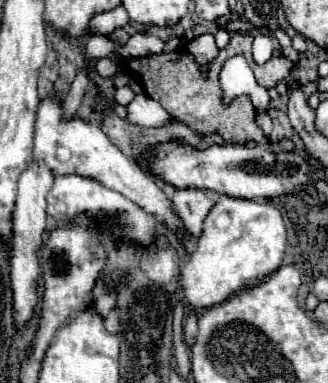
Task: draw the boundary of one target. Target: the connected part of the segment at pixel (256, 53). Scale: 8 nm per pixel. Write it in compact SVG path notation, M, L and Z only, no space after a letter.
M258 34L258 36L254 38L254 44L252 44L254 62L256 62L256 64L266 64L266 62L272 58L272 52L274 52L274 46L272 46L270 36Z

